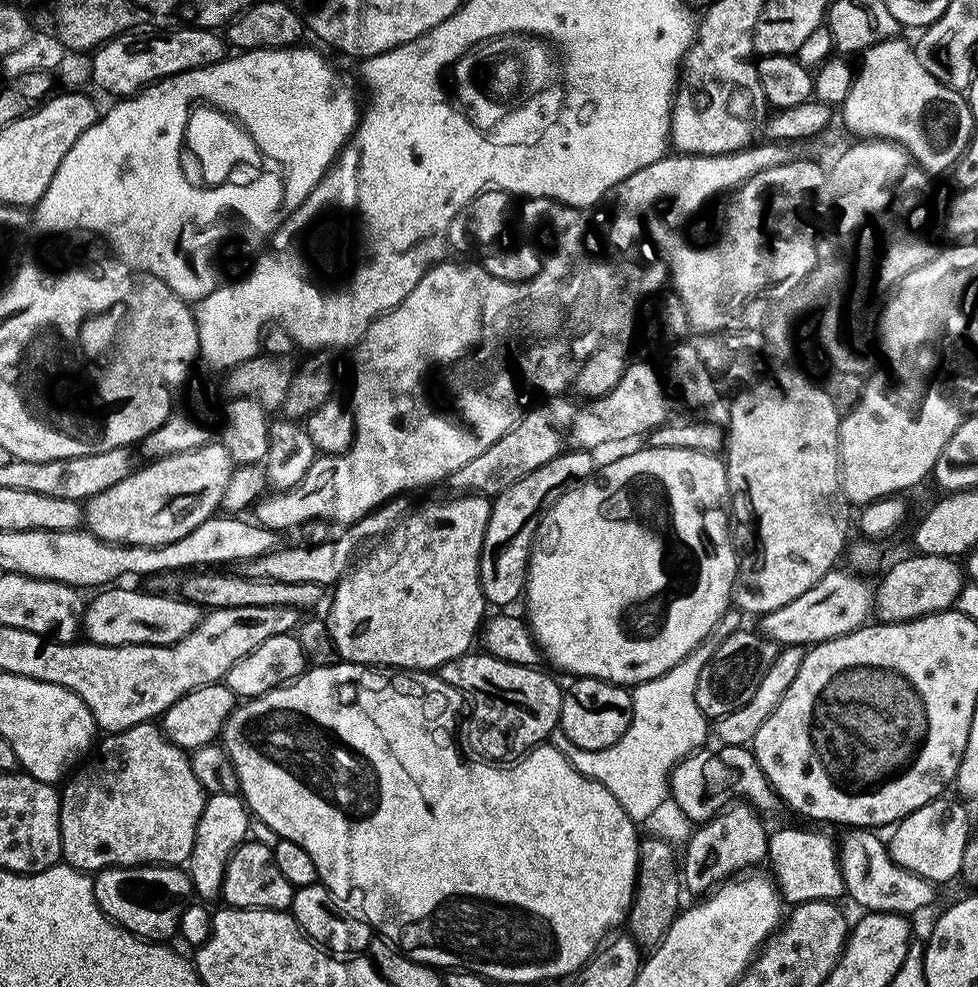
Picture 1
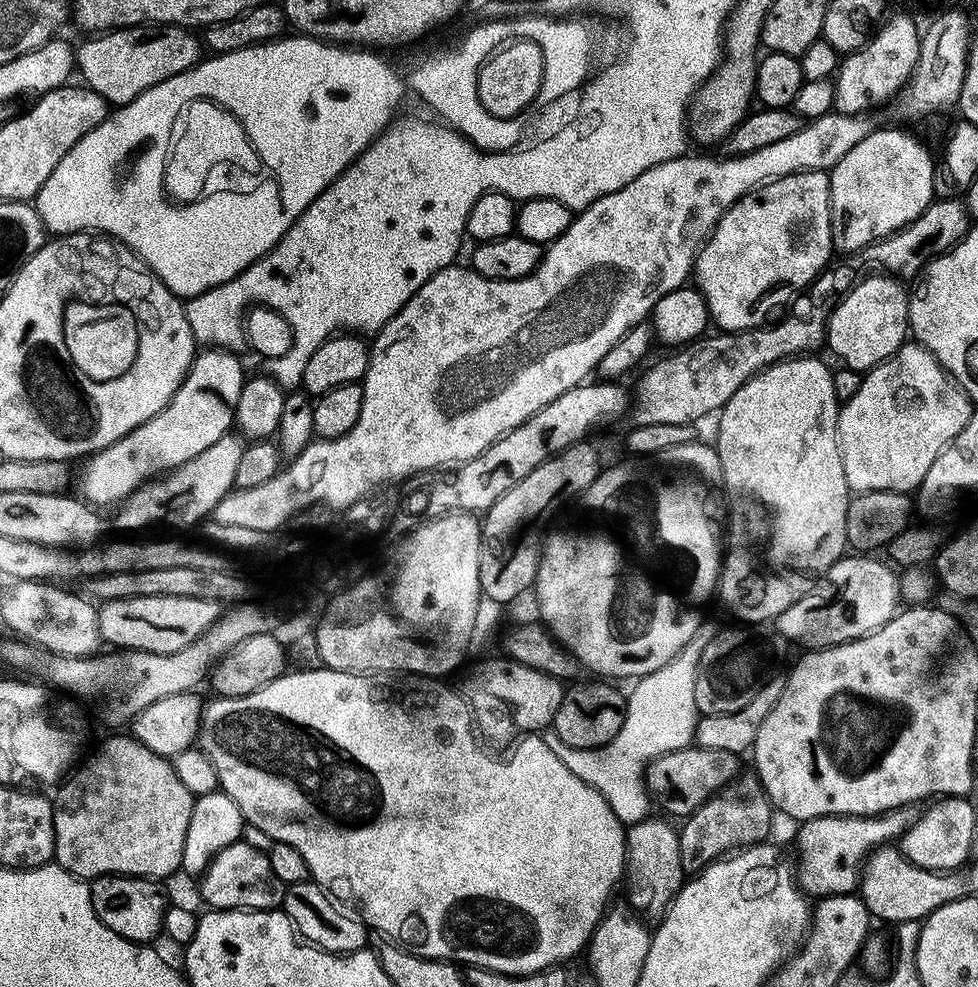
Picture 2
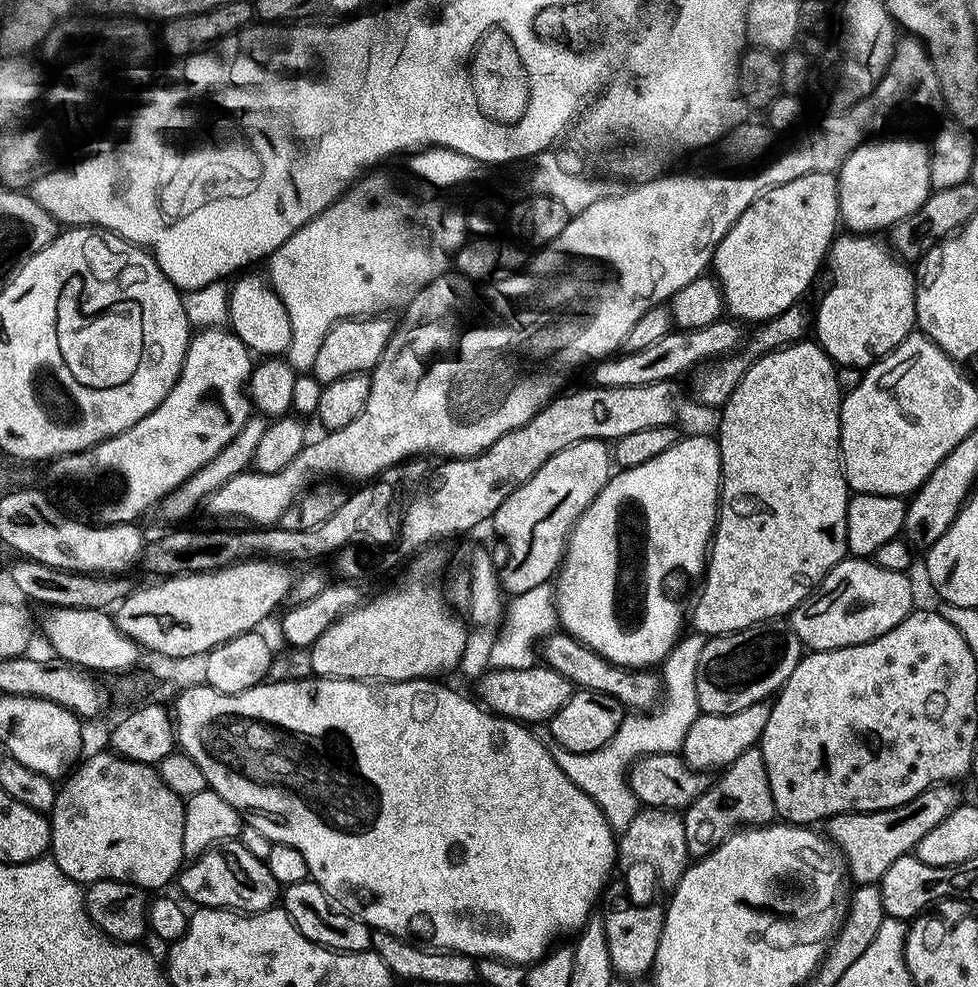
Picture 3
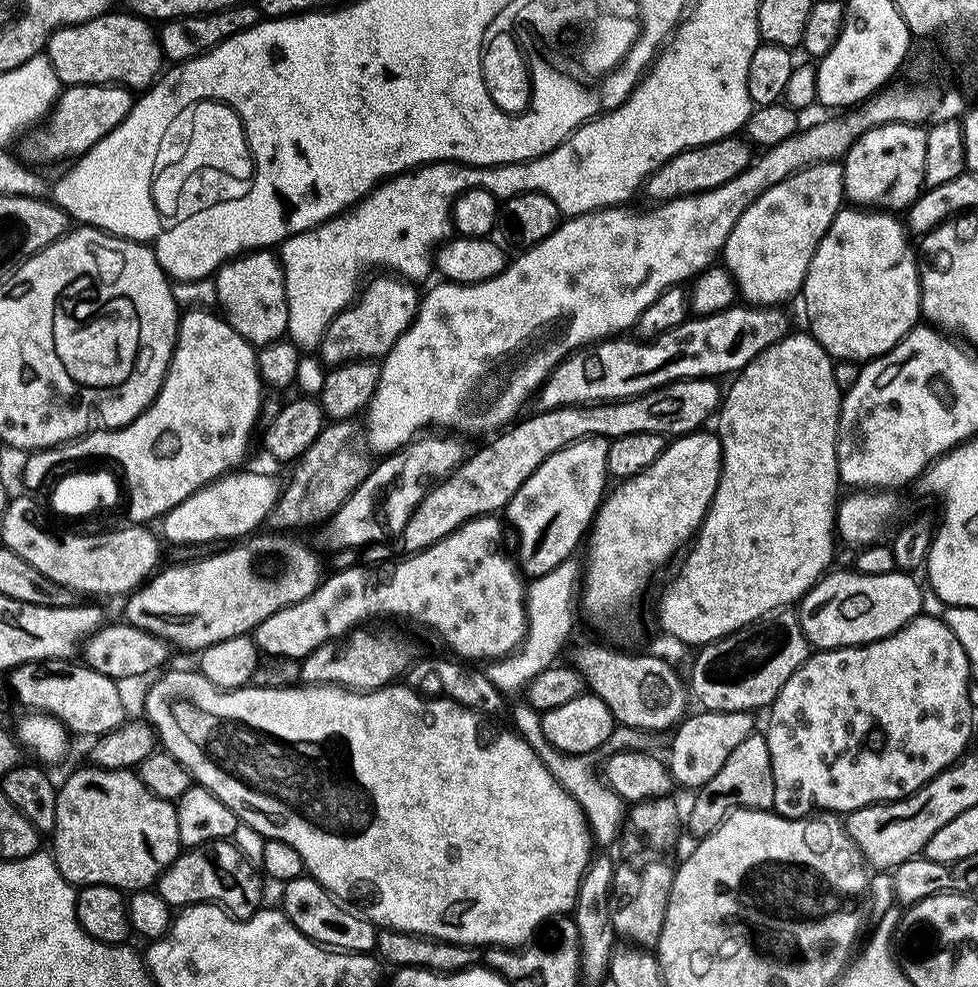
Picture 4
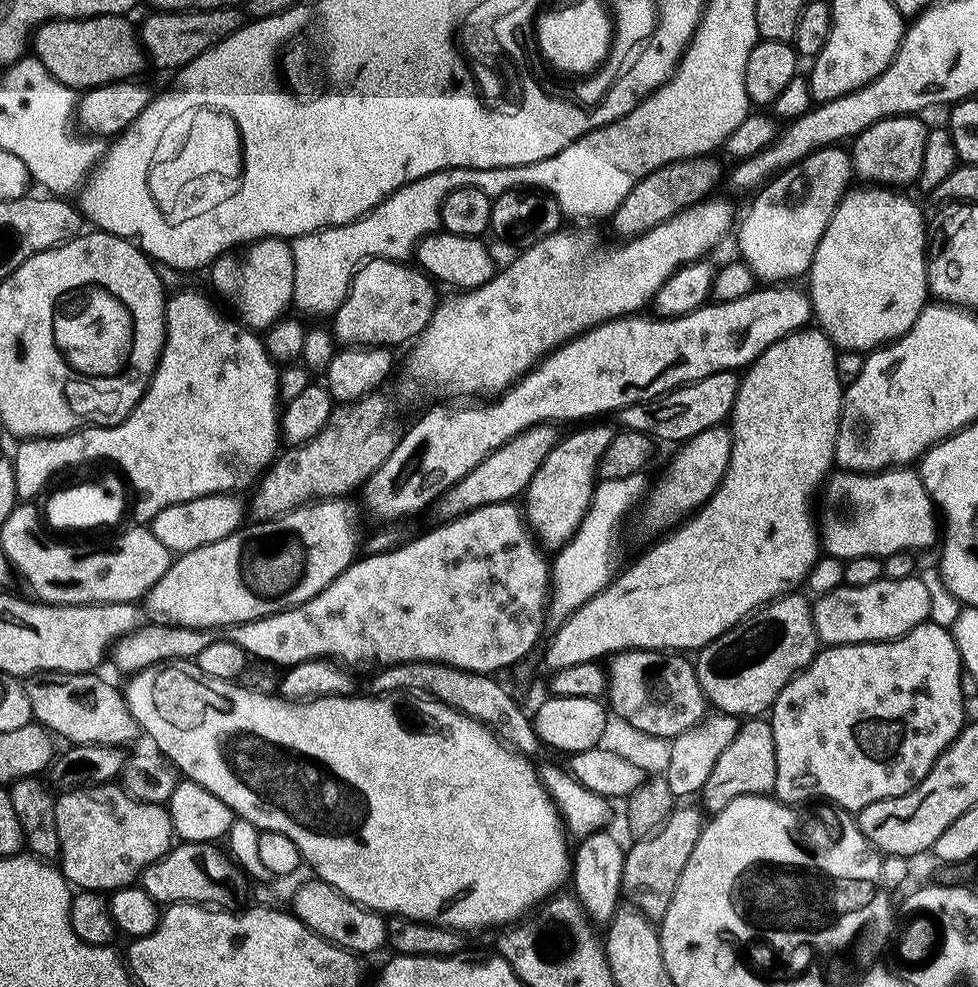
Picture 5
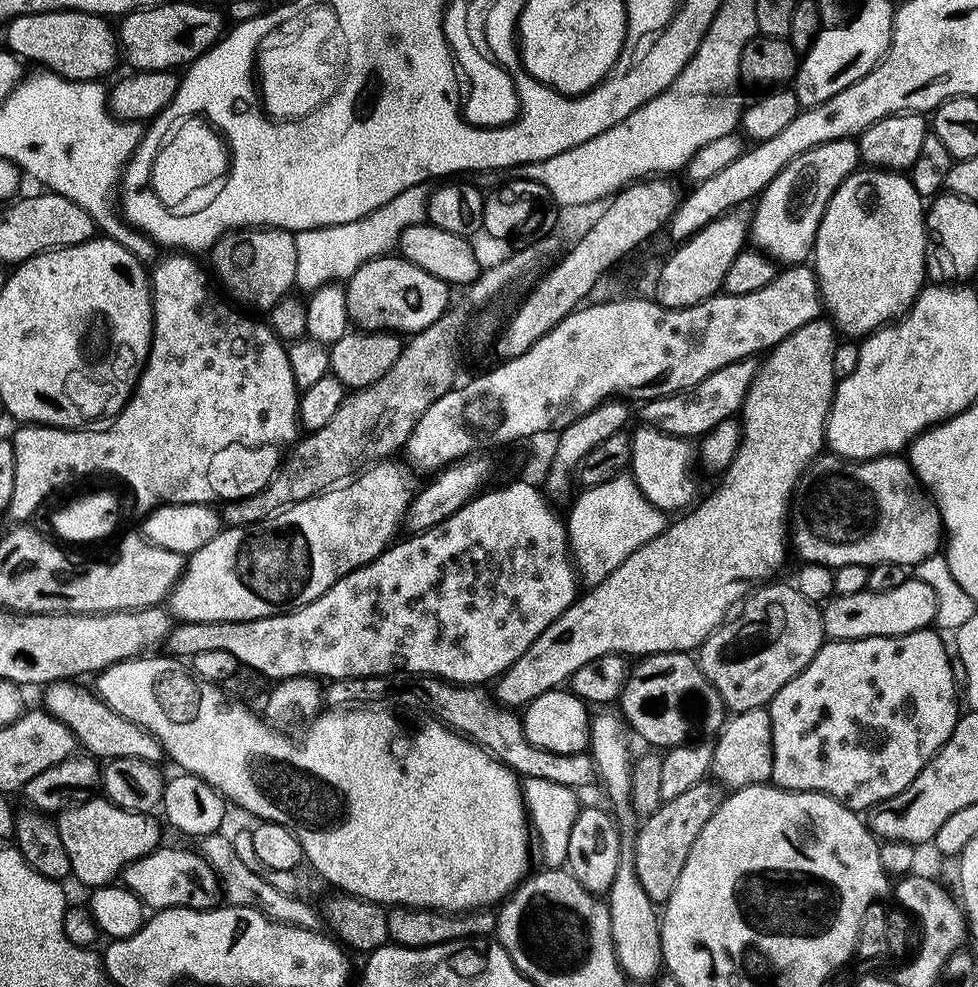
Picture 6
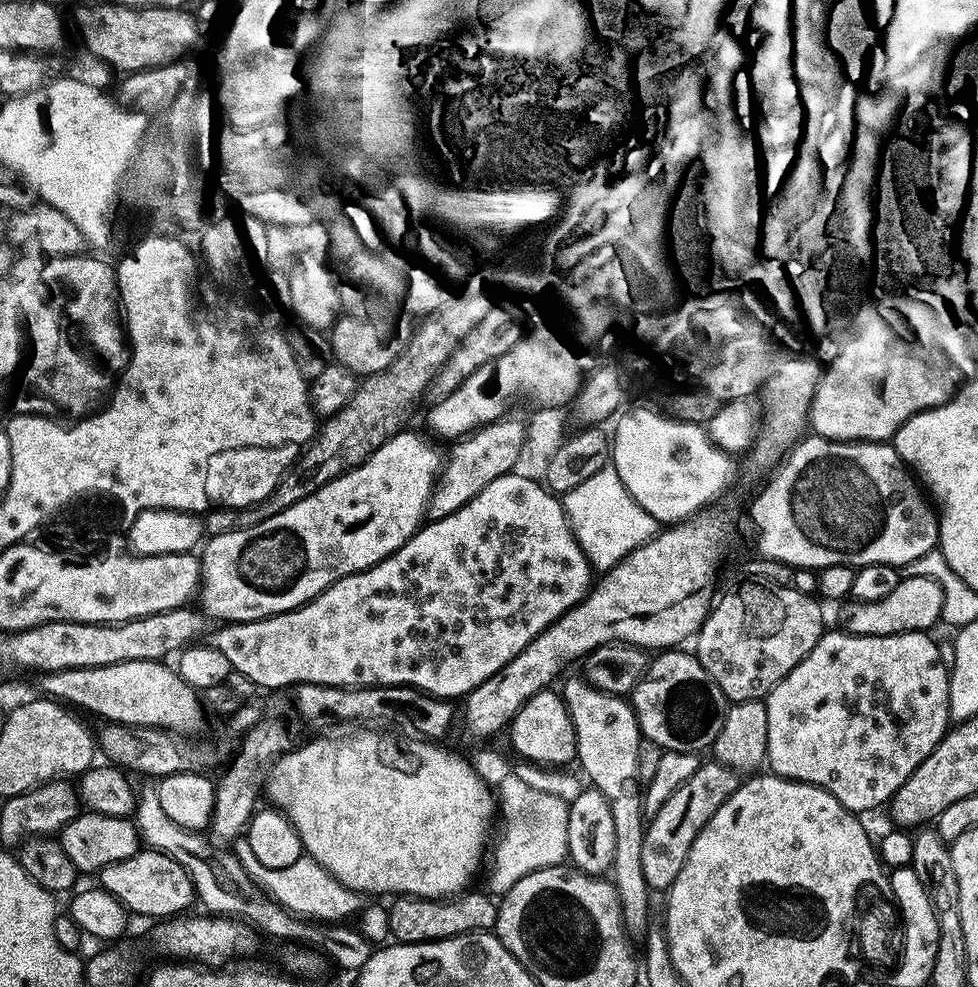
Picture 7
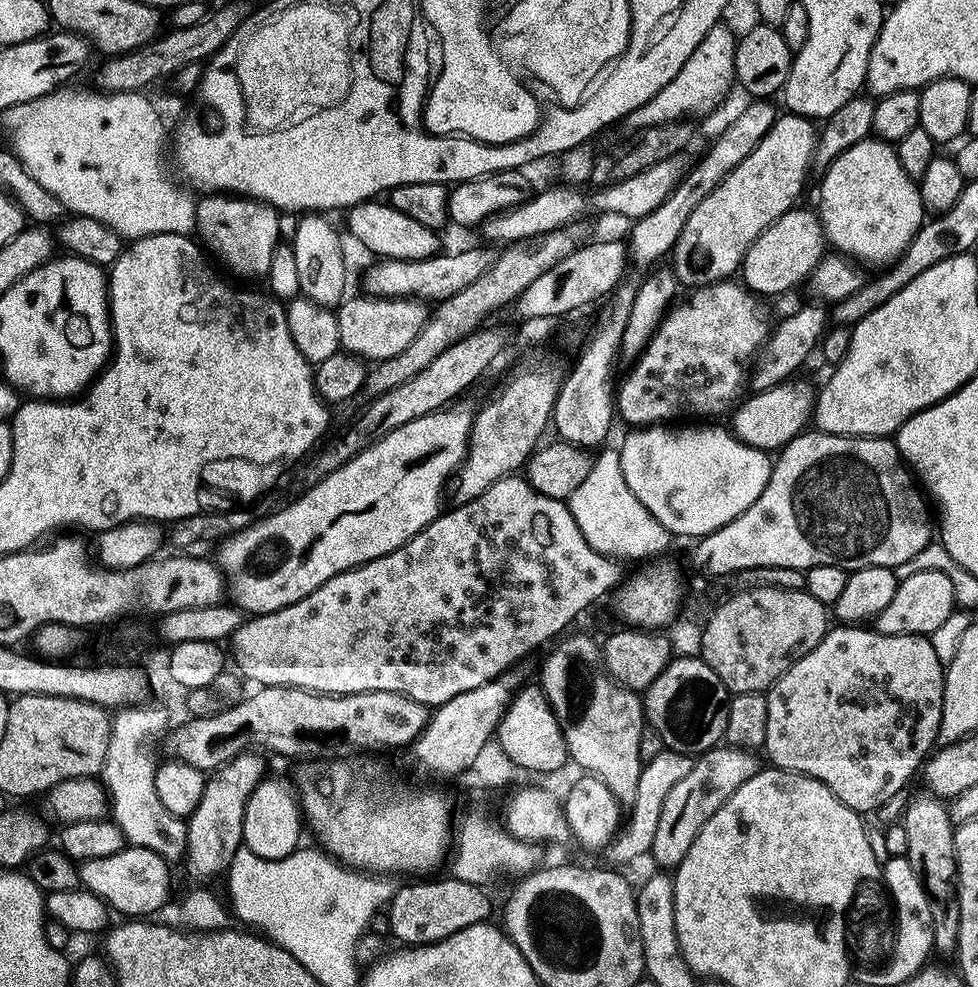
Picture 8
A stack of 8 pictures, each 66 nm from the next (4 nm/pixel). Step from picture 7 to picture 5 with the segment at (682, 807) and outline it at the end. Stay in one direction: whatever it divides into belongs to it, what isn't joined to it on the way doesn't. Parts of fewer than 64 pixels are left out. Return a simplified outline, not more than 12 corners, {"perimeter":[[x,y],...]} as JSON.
{"perimeter":[[676,806],[625,851],[623,895],[664,916],[704,830]]}

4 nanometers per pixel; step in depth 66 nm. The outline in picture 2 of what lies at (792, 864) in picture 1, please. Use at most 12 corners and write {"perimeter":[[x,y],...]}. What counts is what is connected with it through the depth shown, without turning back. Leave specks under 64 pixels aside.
{"perimeter":[[922,815],[819,816],[799,825],[798,883],[855,893],[866,861]]}

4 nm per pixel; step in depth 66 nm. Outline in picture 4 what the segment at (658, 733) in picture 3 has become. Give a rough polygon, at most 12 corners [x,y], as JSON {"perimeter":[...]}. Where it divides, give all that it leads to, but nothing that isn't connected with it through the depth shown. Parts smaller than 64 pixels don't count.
{"perimeter":[[526,702],[512,726],[590,818],[595,843],[612,844],[626,802],[583,759],[560,751],[542,731],[541,713]]}

